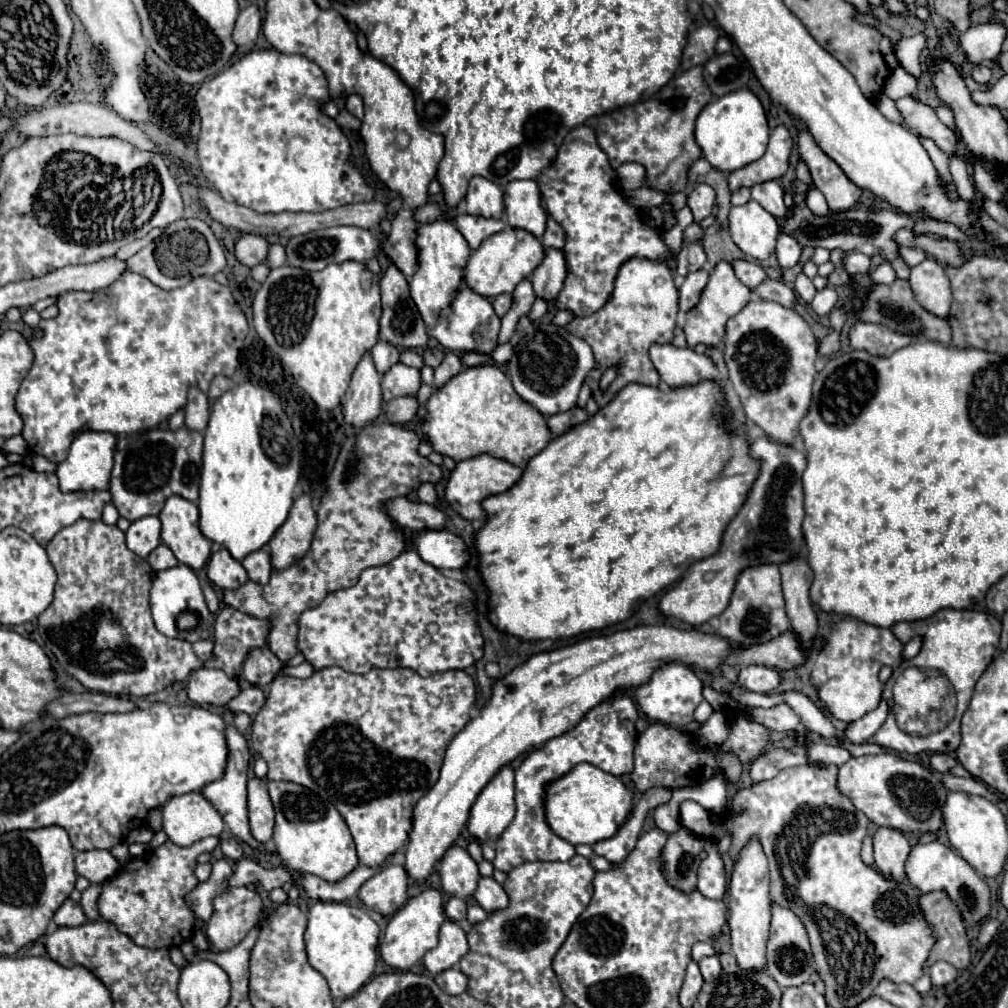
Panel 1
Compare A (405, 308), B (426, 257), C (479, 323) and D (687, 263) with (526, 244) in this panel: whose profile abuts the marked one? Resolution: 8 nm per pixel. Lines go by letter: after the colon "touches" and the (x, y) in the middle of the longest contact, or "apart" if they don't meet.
A: apart
B: touches (466, 265)
C: touches (477, 292)
D: apart

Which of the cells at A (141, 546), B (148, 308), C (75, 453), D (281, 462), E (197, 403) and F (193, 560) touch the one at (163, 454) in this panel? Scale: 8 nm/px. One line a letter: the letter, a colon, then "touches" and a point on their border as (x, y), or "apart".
A: touches (144, 516)
B: touches (138, 431)
C: touches (111, 468)
D: touches (201, 468)
E: touches (193, 430)
F: touches (178, 496)

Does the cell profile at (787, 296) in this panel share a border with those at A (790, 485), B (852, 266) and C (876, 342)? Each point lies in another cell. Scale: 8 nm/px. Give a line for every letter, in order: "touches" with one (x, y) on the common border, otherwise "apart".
A: apart
B: apart
C: apart

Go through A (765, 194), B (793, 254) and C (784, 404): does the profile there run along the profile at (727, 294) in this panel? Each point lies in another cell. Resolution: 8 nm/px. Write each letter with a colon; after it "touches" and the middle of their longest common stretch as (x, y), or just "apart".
A: apart
B: apart
C: touches (733, 316)

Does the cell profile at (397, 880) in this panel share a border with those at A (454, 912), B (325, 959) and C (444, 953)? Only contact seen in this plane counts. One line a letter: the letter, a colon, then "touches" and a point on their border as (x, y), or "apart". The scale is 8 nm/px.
A: apart
B: touches (366, 908)
C: apart

